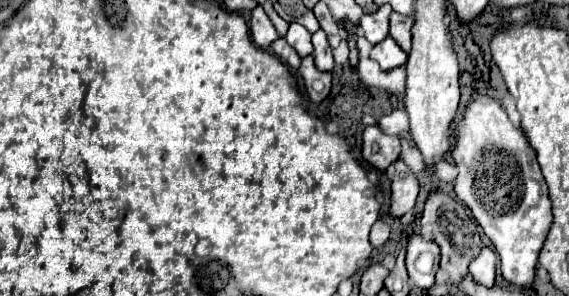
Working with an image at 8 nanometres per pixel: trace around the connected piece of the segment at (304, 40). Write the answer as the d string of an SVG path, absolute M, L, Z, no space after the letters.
M291 23L289 31L285 35L287 43L299 53L299 57L307 57L313 53L313 45L311 45L311 33L305 31L299 23Z

